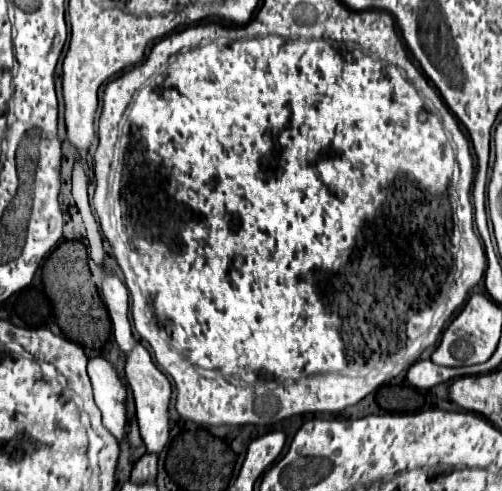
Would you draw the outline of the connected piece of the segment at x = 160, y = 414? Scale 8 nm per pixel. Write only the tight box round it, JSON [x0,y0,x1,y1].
[125,344,171,452]

